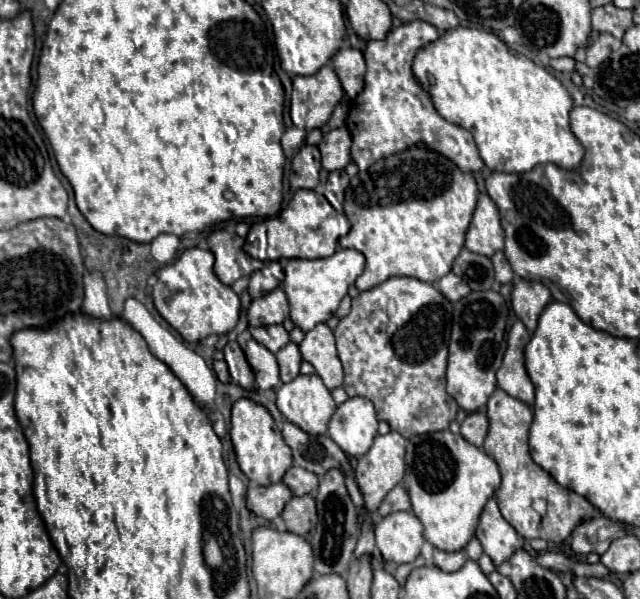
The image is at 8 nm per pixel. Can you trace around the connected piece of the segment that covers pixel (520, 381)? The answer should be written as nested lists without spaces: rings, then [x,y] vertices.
[[[518,320],[508,334],[508,348],[504,354],[504,362],[496,372],[498,386],[508,392],[512,398],[518,398],[526,404],[534,404],[534,384],[530,382],[524,368],[524,348],[530,342],[530,332]]]

